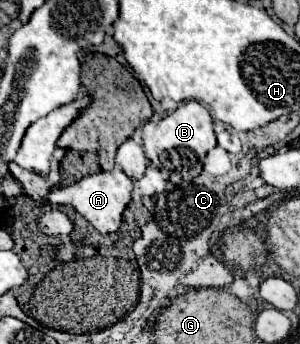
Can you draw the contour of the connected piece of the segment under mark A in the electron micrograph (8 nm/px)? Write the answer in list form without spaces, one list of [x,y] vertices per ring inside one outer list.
[[[110,170],[110,172],[98,172],[92,176],[82,178],[78,184],[66,186],[58,190],[62,194],[62,204],[78,210],[100,234],[112,234],[118,232],[122,224],[122,214],[132,200],[132,180],[122,170]]]

